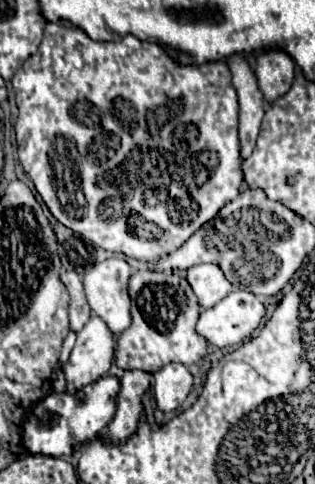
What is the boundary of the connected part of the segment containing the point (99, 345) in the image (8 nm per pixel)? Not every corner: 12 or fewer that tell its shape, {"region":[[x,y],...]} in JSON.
{"region":[[92,315],[64,367],[74,395],[108,375],[114,335]]}

